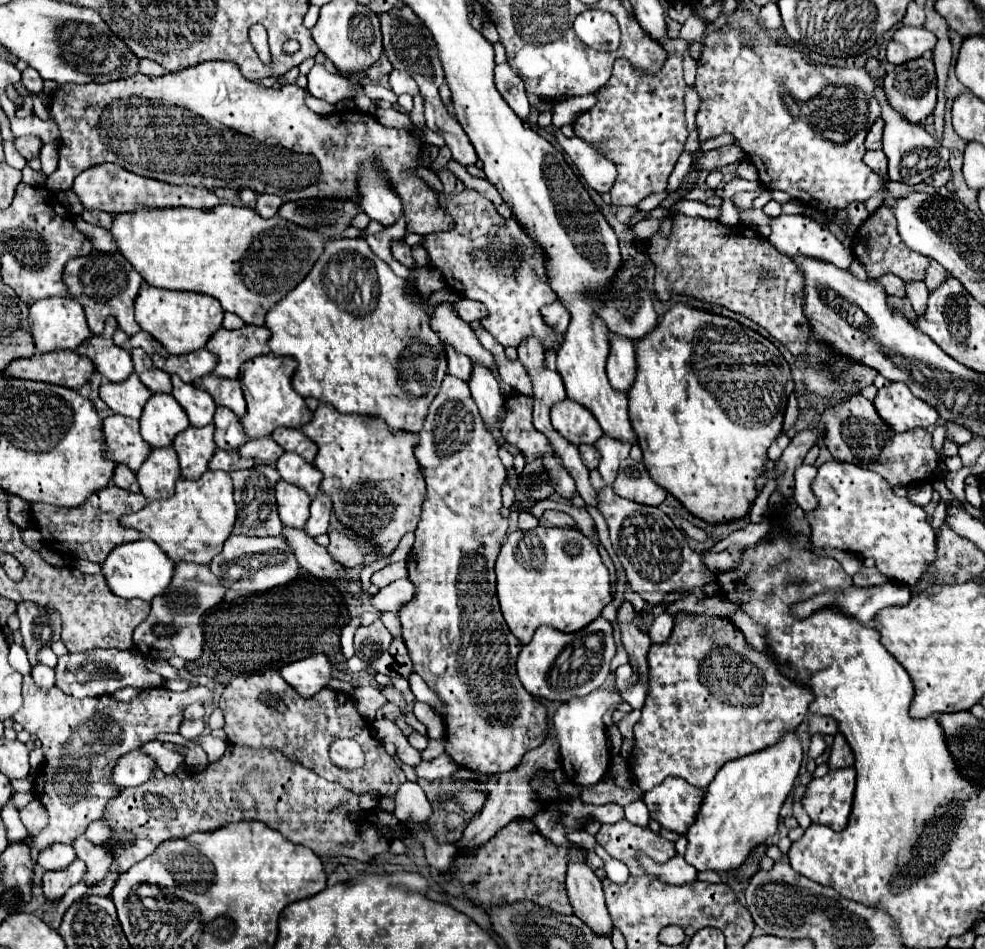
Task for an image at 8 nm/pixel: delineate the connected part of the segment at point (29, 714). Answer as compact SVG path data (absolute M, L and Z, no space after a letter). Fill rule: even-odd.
M25 677L23 707L13 715L13 719L19 719L25 731L35 733L35 737L41 741L45 763L55 765L51 775L49 771L43 771L35 779L35 795L45 805L49 823L31 839L33 859L49 845L73 843L85 833L85 827L91 821L101 819L107 801L119 793L117 787L107 785L111 763L115 763L119 755L139 749L157 733L177 733L179 723L183 721L183 707L195 701L213 701L213 691L203 685L189 687L183 693L169 691L167 687L155 687L129 703L115 703L115 699L109 697L75 699L59 691L59 687L53 687L51 691L39 691L33 679ZM61 763L69 763L69 775L65 775L67 769L61 767Z

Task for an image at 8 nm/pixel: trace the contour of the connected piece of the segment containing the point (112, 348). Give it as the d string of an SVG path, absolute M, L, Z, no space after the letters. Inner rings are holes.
M107 317L103 333L85 339L79 345L77 353L89 357L95 363L95 369L109 381L123 381L133 373L133 363L131 355L113 343L115 329L117 321L113 317Z

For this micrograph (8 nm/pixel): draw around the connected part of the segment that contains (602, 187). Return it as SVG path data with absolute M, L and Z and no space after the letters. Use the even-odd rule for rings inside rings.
M557 133L559 145L565 149L565 153L571 157L571 161L577 165L585 181L591 189L599 193L607 193L615 179L617 179L617 167L611 159L607 159L595 143L589 143L581 137L567 139L563 133Z

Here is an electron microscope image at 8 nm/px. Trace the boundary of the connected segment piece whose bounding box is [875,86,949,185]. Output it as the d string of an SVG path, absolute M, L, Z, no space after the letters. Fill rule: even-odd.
M877 86L875 88L875 97L881 106L881 117L885 121L883 151L885 151L887 159L889 159L889 179L903 181L907 185L917 185L917 183L925 181L927 177L931 177L935 171L945 169L947 167L947 161L949 161L949 151L937 139L933 139L921 125L913 125L907 119L899 117L899 113L893 107L889 107L882 87ZM911 153L917 153L919 155L919 159L917 159L915 165L909 165L907 163L907 157Z

